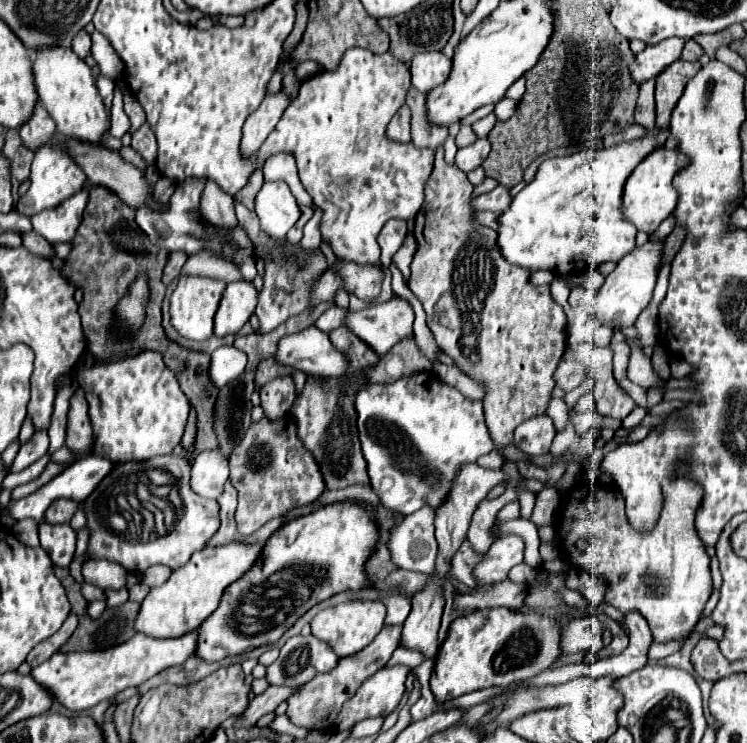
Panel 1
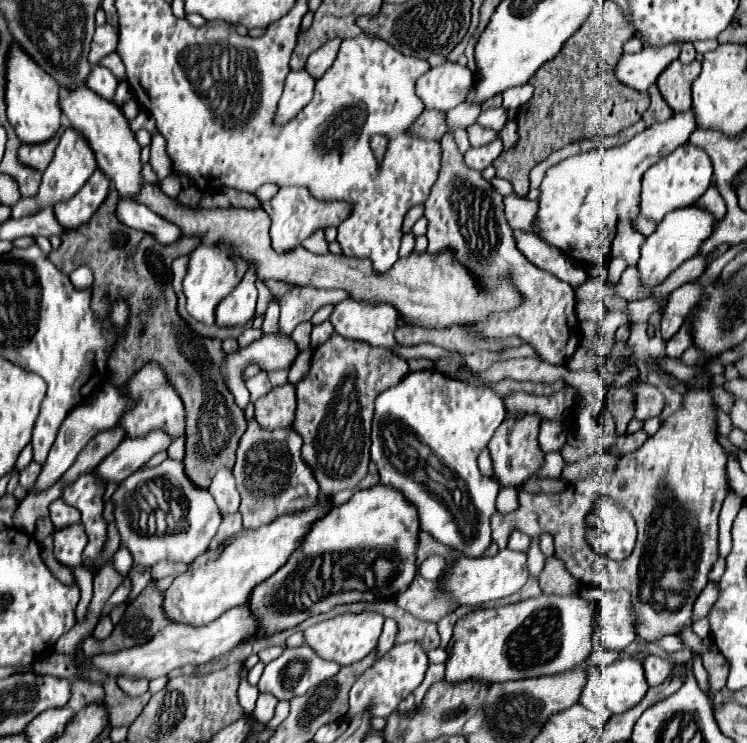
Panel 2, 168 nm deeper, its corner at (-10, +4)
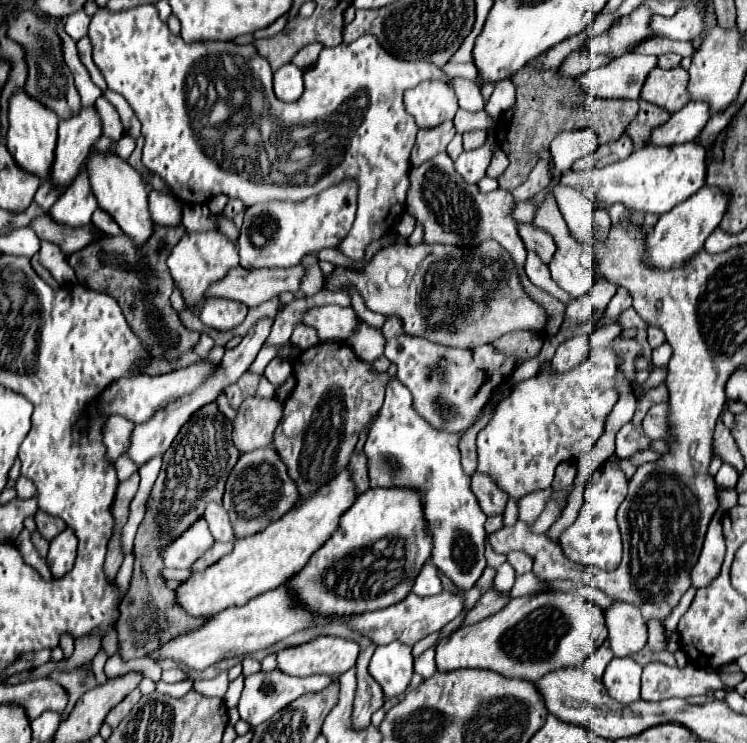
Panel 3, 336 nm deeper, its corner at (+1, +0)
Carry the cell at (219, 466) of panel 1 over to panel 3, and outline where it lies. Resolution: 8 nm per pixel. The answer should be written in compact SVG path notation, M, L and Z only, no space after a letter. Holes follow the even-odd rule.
M209 504L203 518L207 520L209 532L213 534L213 538L217 542L231 542L233 540L233 530L231 530L229 516L225 514L221 504Z

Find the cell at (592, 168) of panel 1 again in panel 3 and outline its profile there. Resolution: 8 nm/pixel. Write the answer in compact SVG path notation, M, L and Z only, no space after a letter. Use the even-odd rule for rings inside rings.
M689 102L679 112L671 116L667 126L661 126L659 130L653 130L649 144L657 146L673 146L695 140L701 130L705 128L707 120L711 118L709 104L707 102Z

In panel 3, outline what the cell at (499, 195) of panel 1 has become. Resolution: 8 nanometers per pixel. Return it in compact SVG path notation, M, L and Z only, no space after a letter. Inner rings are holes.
M519 224L519 230L521 230L521 240L525 244L527 250L533 250L537 252L537 256L549 264L557 246L553 242L553 236L547 234L545 230L539 230L539 228L533 228L531 224Z

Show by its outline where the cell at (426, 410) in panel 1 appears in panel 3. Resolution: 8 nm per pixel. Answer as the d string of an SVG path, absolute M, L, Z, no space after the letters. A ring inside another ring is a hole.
M397 380L387 382L385 402L369 430L365 442L369 482L373 488L419 488L425 490L425 518L433 534L431 562L445 574L461 592L473 588L485 568L485 514L477 506L469 490L471 478L461 468L459 456L461 434L445 434L433 430L411 404L411 392Z

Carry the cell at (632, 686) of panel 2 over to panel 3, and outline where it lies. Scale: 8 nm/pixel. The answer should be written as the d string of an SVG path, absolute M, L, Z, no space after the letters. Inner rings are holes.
M613 658L603 674L603 684L611 698L621 704L639 700L641 666L633 658Z

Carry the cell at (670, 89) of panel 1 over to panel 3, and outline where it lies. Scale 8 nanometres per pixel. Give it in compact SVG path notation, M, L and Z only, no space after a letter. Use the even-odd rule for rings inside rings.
M681 66L671 70L653 68L641 90L641 100L661 106L669 112L677 112L691 100L687 92L687 82L689 74Z

